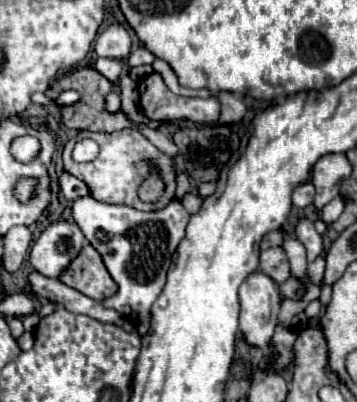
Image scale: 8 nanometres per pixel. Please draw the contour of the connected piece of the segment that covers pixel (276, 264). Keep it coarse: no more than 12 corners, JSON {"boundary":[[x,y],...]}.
{"boundary":[[283,247],[263,251],[259,271],[277,285],[289,279]]}

